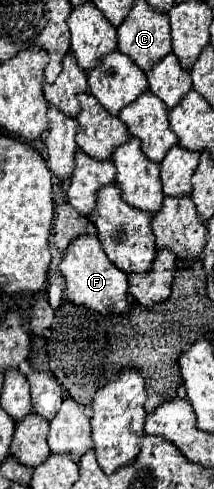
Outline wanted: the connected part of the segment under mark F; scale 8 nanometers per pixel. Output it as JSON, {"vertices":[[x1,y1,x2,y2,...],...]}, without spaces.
{"vertices":[[97,236,75,238,65,250,65,258,59,264,61,274,67,280,67,298,99,316,125,316,129,314,129,282,127,274,121,272,103,252]]}

